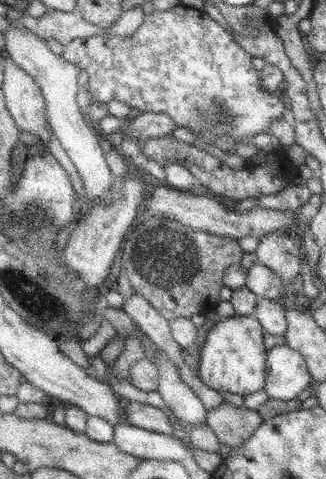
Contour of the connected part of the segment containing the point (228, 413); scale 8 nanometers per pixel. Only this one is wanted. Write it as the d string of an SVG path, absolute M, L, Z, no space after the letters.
M226 402L209 411L206 423L214 430L218 441L233 450L239 449L253 436L257 425L262 423L262 417L243 405Z

